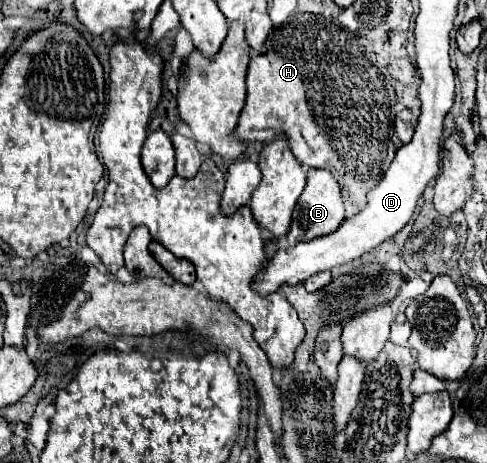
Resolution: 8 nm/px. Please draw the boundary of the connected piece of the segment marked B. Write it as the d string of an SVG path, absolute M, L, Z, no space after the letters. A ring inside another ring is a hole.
M308 170L308 184L300 196L300 202L294 210L290 232L286 234L288 246L294 246L302 240L312 240L318 236L326 236L334 232L344 222L344 204L342 204L342 188L334 182L334 176L326 170Z

